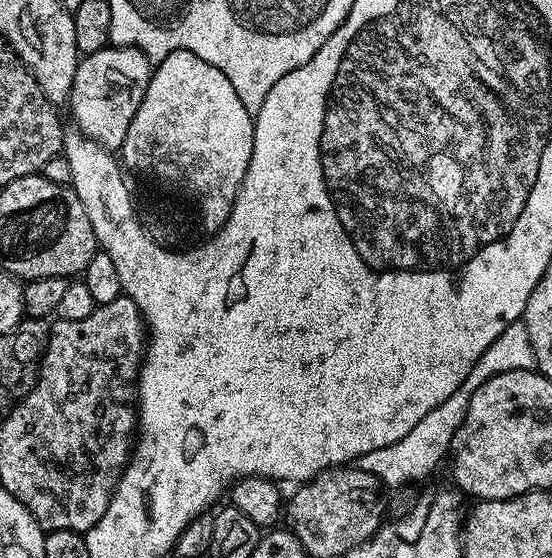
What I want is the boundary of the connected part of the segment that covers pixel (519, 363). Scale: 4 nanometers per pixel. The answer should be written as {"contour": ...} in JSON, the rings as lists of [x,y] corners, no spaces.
{"contour":[[[523,320],[506,327],[506,331],[502,331],[502,335],[498,335],[498,339],[494,339],[494,343],[486,347],[486,351],[482,351],[478,363],[470,367],[470,375],[466,375],[462,387],[458,387],[458,391],[454,391],[454,395],[450,395],[446,403],[438,403],[438,407],[434,407],[434,411],[430,411],[426,419],[420,420],[414,426],[414,431],[410,431],[410,435],[402,435],[398,443],[378,445],[374,451],[361,453],[358,468],[374,475],[389,490],[396,489],[407,481],[420,481],[423,477],[430,476],[439,467],[440,460],[449,456],[452,440],[458,427],[462,427],[462,419],[466,419],[466,407],[470,407],[474,391],[478,391],[478,387],[482,387],[482,383],[486,383],[486,379],[494,375],[519,369],[536,369],[534,347],[530,347],[530,335],[526,335]]]}

